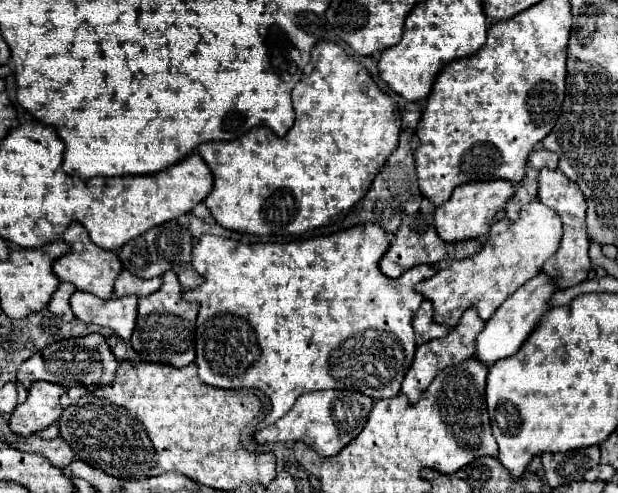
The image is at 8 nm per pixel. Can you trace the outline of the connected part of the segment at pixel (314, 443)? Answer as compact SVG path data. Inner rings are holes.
M314 391L300 395L294 407L272 427L274 441L302 441L322 457L340 453L364 429L374 399L356 391Z

